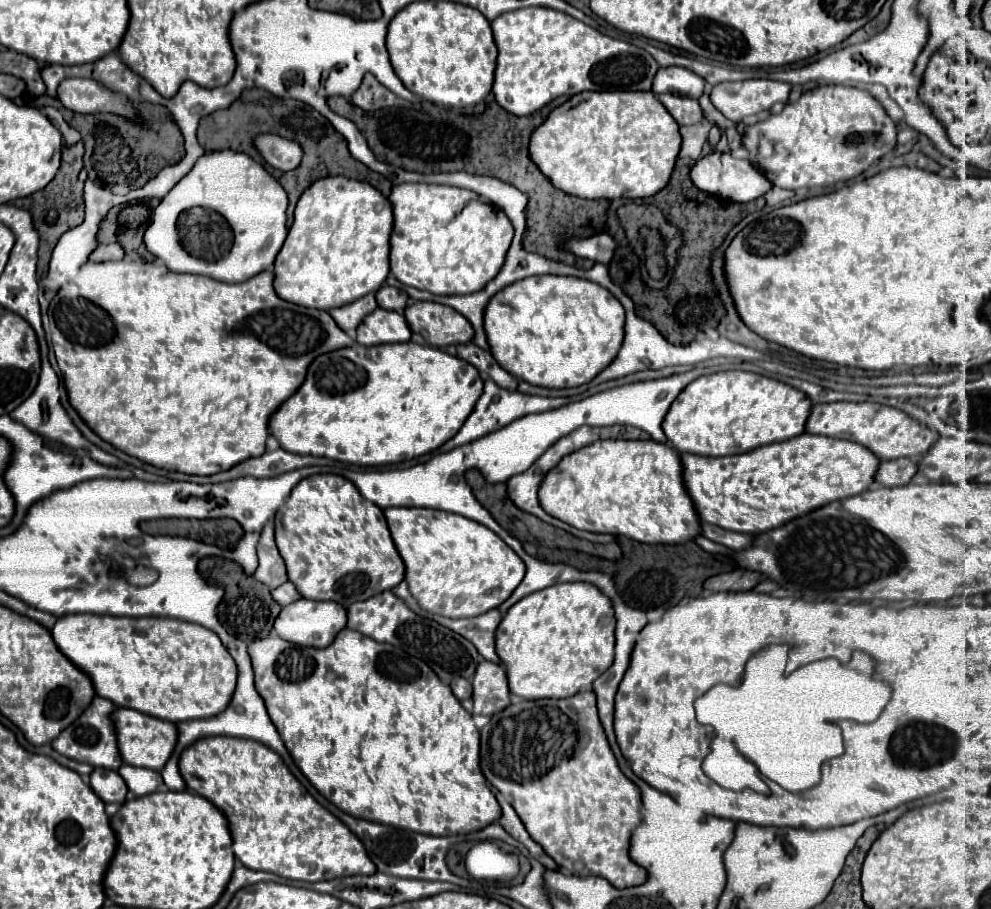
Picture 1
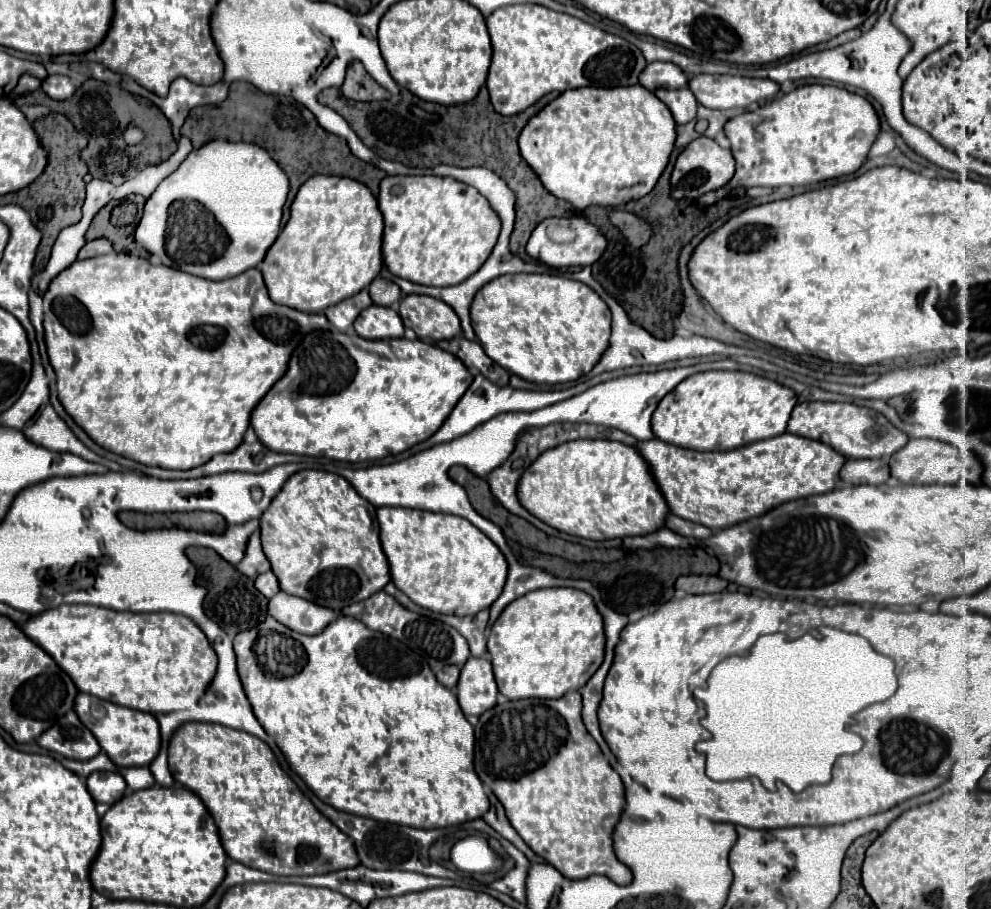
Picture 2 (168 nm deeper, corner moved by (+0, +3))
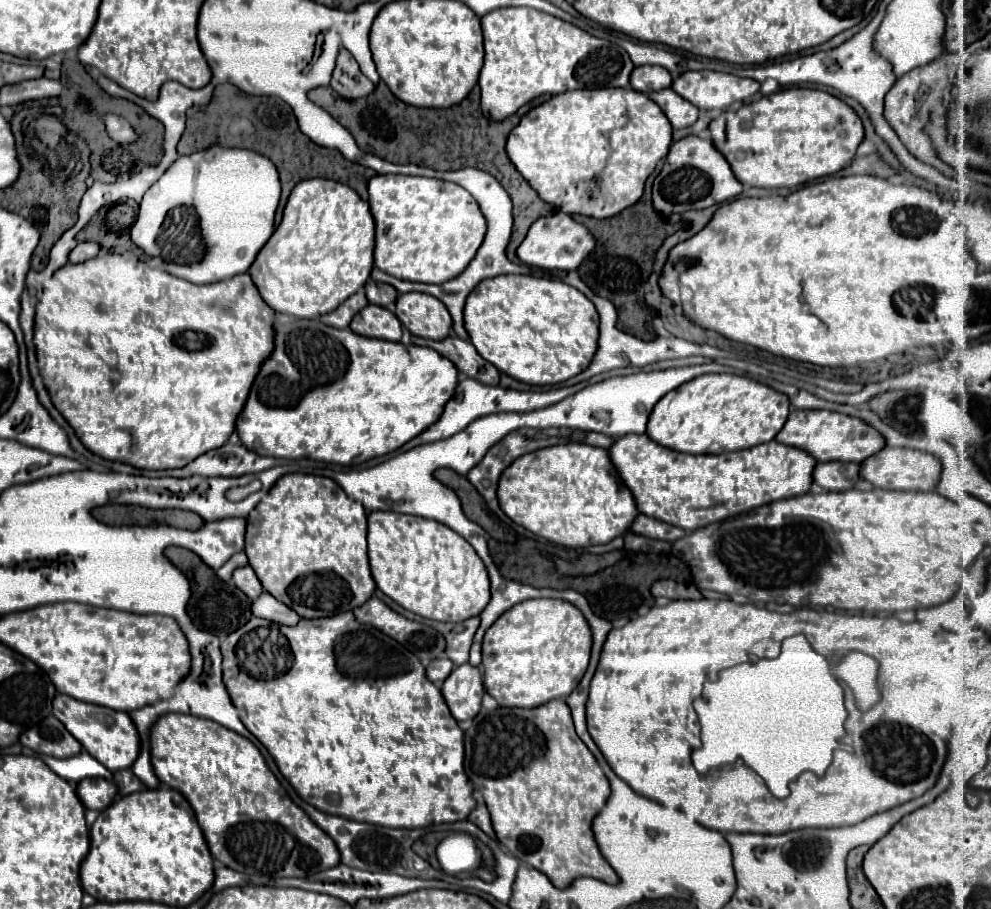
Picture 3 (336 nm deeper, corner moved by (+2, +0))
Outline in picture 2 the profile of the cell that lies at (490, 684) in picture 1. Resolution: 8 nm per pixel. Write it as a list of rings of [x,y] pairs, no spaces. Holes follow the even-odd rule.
[[[469,658],[457,684],[457,698],[463,714],[481,716],[485,710],[497,704],[497,694],[491,662],[485,658]]]

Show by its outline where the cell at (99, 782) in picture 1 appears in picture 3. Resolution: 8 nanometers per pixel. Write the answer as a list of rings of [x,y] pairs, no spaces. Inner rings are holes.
[[[83,779],[77,783],[77,797],[85,809],[103,811],[117,795],[117,785],[107,779]]]

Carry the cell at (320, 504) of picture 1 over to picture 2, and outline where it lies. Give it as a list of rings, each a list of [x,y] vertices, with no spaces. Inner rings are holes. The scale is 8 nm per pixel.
[[[301,470],[285,482],[261,516],[261,542],[283,592],[333,608],[335,612],[373,596],[391,582],[389,562],[379,540],[375,506],[361,498],[345,478],[325,470]]]

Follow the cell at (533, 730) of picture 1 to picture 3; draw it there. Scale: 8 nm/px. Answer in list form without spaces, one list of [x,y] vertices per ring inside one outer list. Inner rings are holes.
[[[563,699],[549,701],[535,709],[499,707],[495,711],[481,711],[465,731],[465,773],[487,803],[499,843],[503,843],[519,863],[527,863],[545,873],[557,889],[567,887],[577,877],[593,877],[605,883],[619,881],[617,873],[599,853],[591,831],[593,817],[611,793],[609,781],[591,751],[577,737],[571,711]]]

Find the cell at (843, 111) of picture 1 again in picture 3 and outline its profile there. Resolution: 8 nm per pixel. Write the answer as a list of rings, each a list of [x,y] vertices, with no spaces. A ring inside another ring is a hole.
[[[801,87],[781,89],[749,105],[743,105],[737,111],[723,111],[709,123],[707,129],[711,133],[713,145],[719,147],[721,153],[725,153],[725,159],[729,161],[735,177],[741,183],[765,189],[797,187],[807,181],[833,175],[853,159],[855,149],[863,141],[861,119],[849,105],[845,105],[841,99],[825,91],[801,89]]]

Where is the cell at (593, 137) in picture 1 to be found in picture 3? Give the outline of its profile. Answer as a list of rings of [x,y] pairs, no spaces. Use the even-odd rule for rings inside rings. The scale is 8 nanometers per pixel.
[[[603,87],[565,91],[531,109],[509,133],[505,149],[511,163],[543,201],[555,205],[567,215],[579,213],[595,219],[605,219],[639,201],[647,177],[667,155],[669,145],[671,123],[667,121],[667,117],[663,117],[659,105],[655,105],[645,93],[639,93],[631,87]]]

